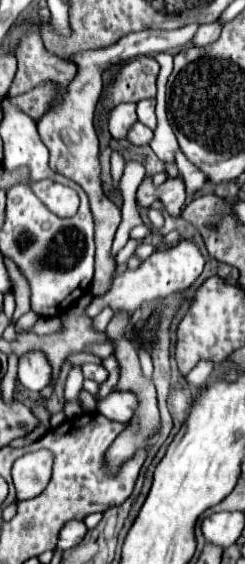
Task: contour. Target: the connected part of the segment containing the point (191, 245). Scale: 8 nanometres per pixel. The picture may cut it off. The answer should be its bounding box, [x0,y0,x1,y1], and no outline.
[84,241,204,317]

